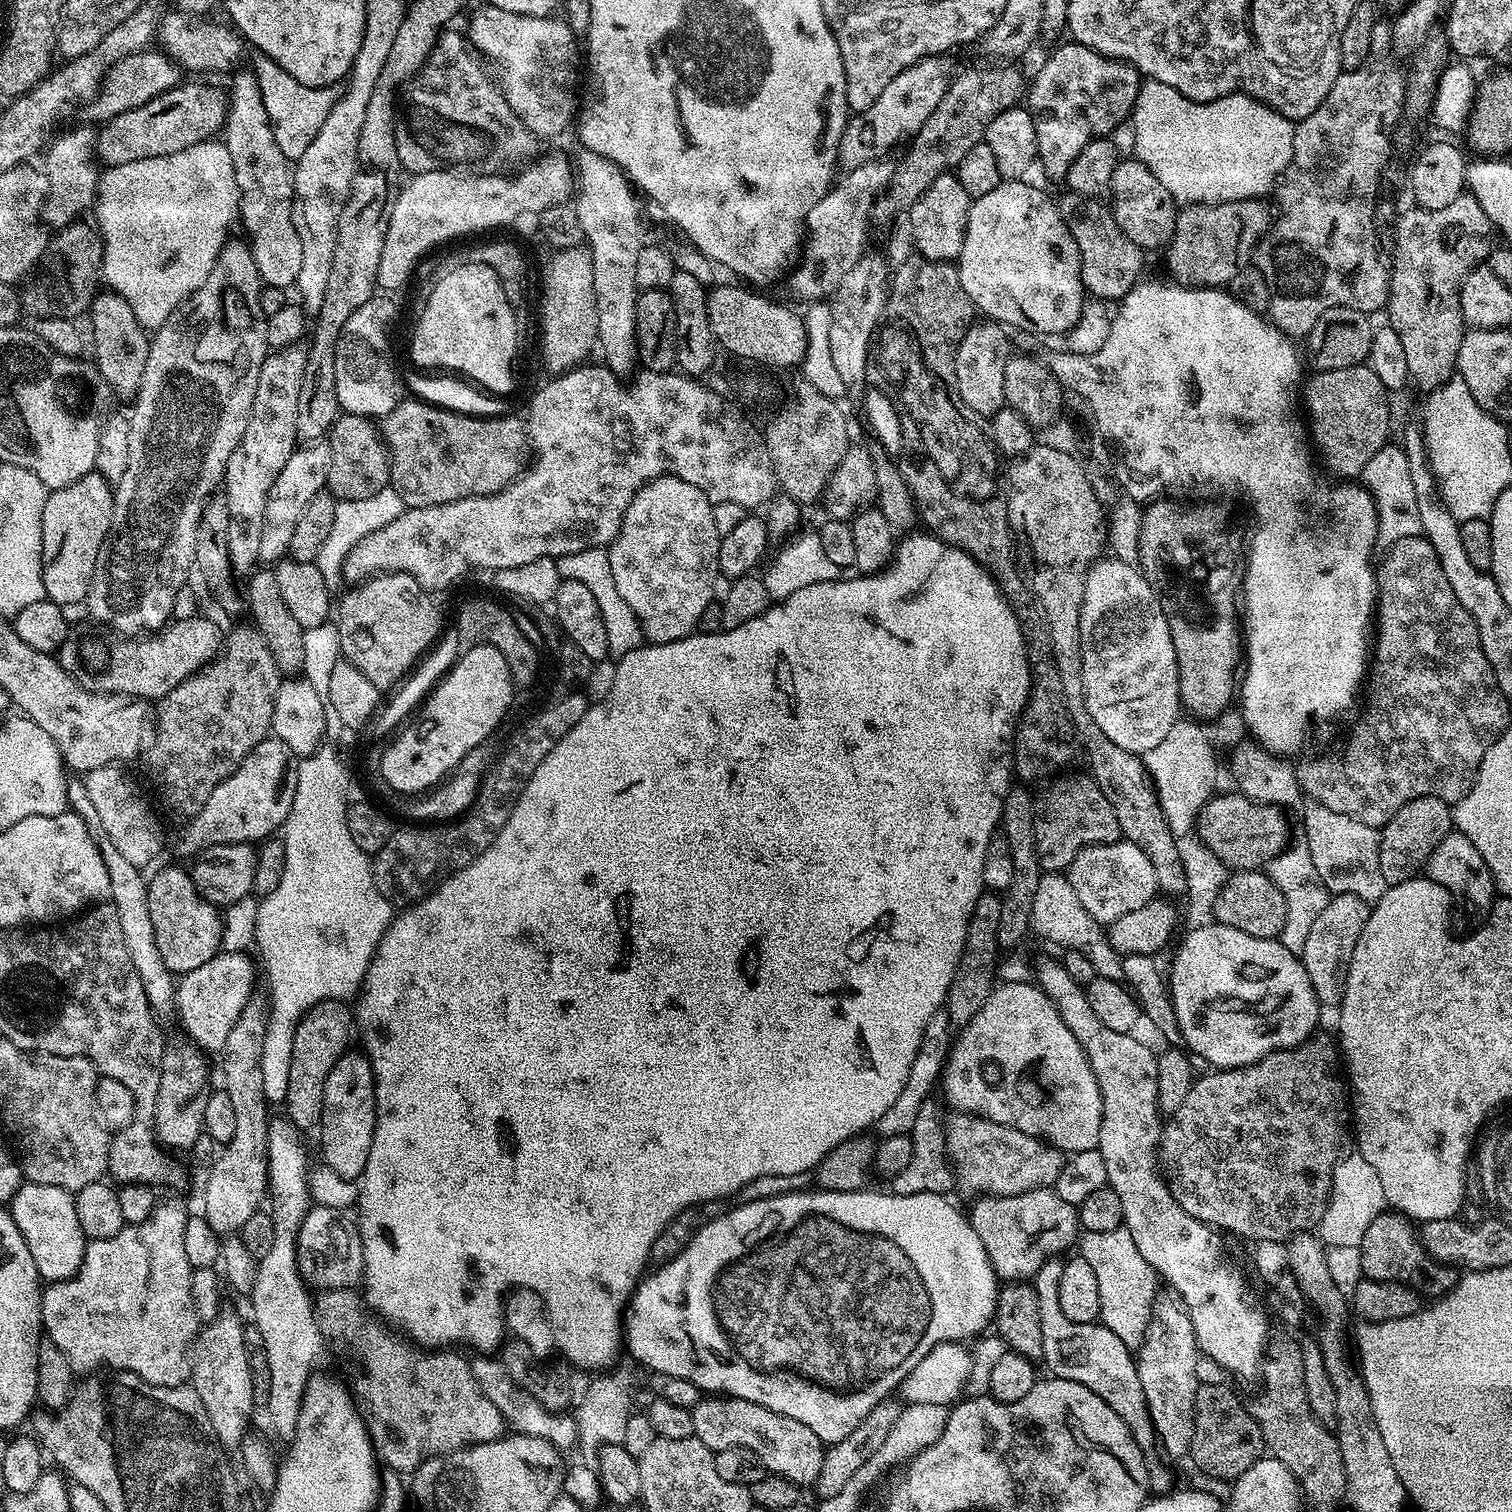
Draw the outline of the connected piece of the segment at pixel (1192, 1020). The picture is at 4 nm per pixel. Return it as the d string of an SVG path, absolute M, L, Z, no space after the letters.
M1213 922L1201 928L1189 927L1172 960L1170 993L1172 1008L1183 1043L1213 1069L1241 1068L1266 1058L1268 1052L1297 1048L1317 1031L1322 1005L1297 953L1286 950L1279 939L1267 940L1242 934L1234 926Z

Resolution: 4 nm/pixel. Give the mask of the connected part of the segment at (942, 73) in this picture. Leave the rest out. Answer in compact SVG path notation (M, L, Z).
M943 55L928 56L919 64L910 66L898 74L882 90L881 96L866 106L866 110L849 115L848 125L842 134L839 163L851 170L858 166L866 166L866 162L885 159L891 148L903 145L912 139L930 114L938 107L942 96L946 94L950 77L954 69L947 64Z

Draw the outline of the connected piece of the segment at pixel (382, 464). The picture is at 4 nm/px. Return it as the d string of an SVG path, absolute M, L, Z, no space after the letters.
M341 414L336 417L326 437L330 450L327 491L337 500L357 500L370 498L378 490L389 487L392 466L388 455L388 445L380 435L380 429L367 416Z

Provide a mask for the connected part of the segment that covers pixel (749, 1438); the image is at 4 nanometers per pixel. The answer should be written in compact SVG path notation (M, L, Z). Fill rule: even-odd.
M712 1394L707 1398L702 1398L690 1411L692 1435L697 1436L712 1453L730 1450L734 1446L749 1448L754 1450L754 1454L760 1459L765 1473L780 1476L799 1486L815 1485L826 1448L821 1444L818 1434L814 1434L814 1430L810 1430L810 1426L802 1426L802 1422L794 1422L794 1418L786 1418L786 1414L775 1412L766 1406L758 1406L758 1402L746 1402L742 1398L723 1394Z

